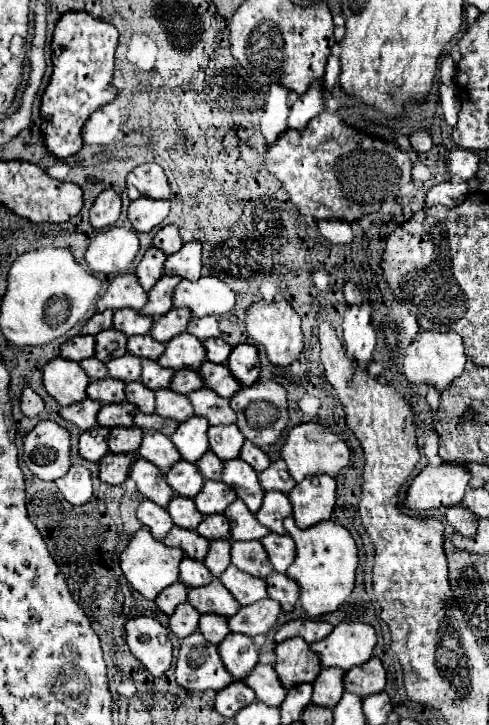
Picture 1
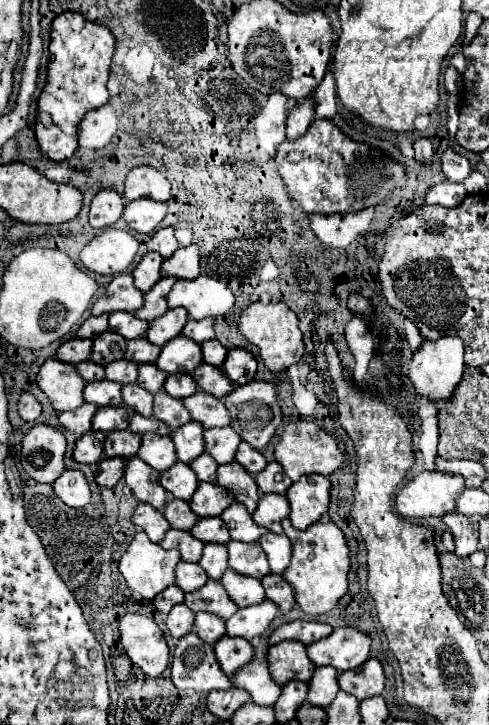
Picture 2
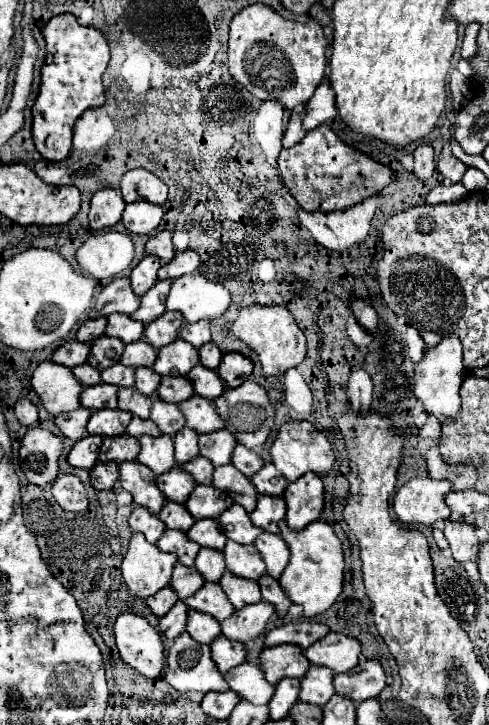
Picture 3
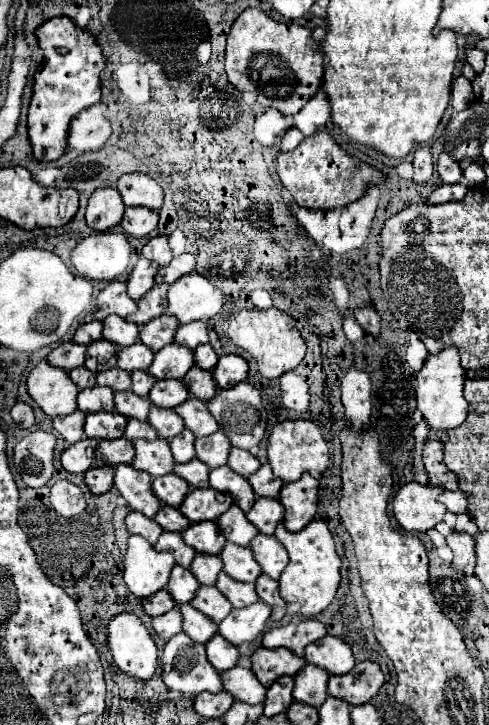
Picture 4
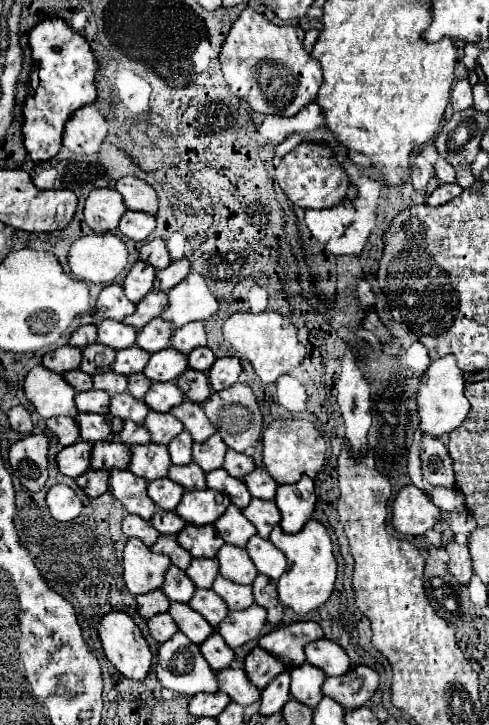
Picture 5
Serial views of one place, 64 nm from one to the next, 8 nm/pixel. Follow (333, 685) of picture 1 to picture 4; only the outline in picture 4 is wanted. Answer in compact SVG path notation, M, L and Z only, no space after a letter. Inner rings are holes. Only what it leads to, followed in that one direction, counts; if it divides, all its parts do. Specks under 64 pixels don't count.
M306 664L294 678L294 700L320 708L320 704L324 704L324 700L328 698L328 678L330 676L328 672L324 672L324 668Z

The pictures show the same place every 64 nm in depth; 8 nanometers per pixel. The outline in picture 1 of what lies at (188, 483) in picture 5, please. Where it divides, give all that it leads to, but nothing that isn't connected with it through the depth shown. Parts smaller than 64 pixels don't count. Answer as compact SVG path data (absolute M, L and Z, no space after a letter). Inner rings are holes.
M210 450L196 462L196 466L198 466L198 470L200 470L200 474L202 474L204 478L212 478L212 480L220 480L222 470L224 470L224 468L222 468L224 462L218 462L216 456L212 456Z

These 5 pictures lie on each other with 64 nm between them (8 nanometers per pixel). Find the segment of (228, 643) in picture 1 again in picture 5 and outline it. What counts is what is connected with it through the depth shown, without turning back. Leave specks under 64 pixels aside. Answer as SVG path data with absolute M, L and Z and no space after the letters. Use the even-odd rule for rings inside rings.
M214 632L212 636L208 636L208 638L200 644L200 650L202 650L204 658L208 660L210 668L216 670L216 672L228 668L228 666L232 664L232 660L234 660L232 648L228 648L228 646L224 644L224 638L222 638L218 632Z

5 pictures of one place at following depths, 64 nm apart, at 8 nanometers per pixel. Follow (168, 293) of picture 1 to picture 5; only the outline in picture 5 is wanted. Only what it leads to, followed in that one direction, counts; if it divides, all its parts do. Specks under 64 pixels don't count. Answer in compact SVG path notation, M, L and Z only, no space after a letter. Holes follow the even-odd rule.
M152 290L152 292L148 292L148 296L144 296L144 300L140 300L140 302L136 304L136 312L134 312L132 316L124 318L122 322L134 326L136 330L140 330L140 328L144 328L152 318L158 318L166 306L168 306L166 294Z

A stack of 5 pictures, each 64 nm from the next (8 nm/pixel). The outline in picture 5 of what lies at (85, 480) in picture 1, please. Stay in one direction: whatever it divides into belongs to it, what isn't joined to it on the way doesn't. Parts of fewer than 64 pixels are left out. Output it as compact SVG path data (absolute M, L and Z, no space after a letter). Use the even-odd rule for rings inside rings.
M66 484L52 486L46 494L46 504L50 508L52 518L56 518L60 522L68 522L68 520L76 518L84 506L82 500L78 498L78 494Z

